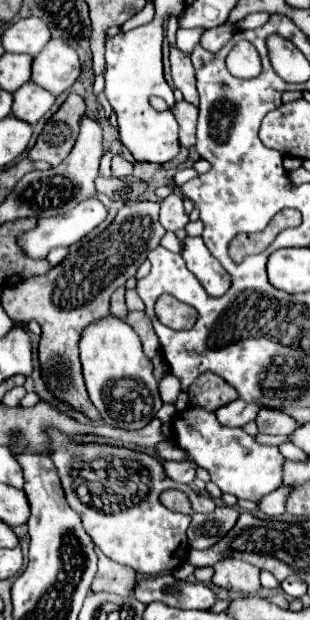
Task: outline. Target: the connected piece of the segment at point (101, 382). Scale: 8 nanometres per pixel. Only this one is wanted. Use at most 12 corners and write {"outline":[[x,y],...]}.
{"outline":[[110,314],[80,360],[106,424],[138,430],[162,400],[138,334]]}

